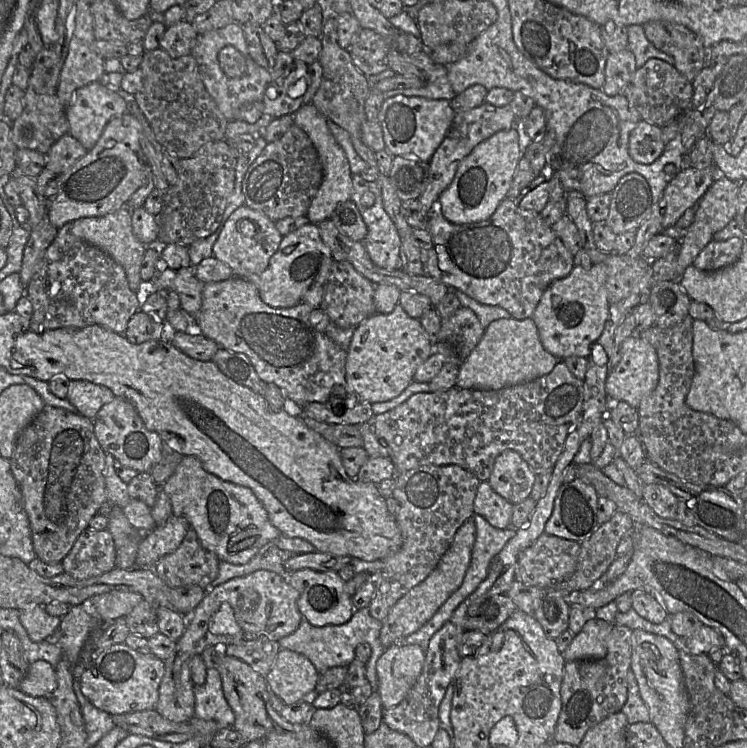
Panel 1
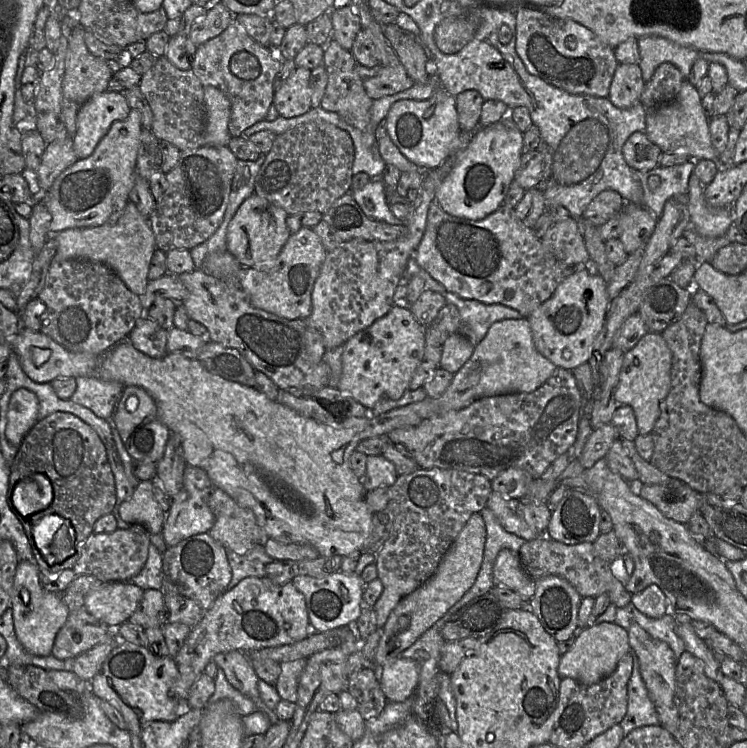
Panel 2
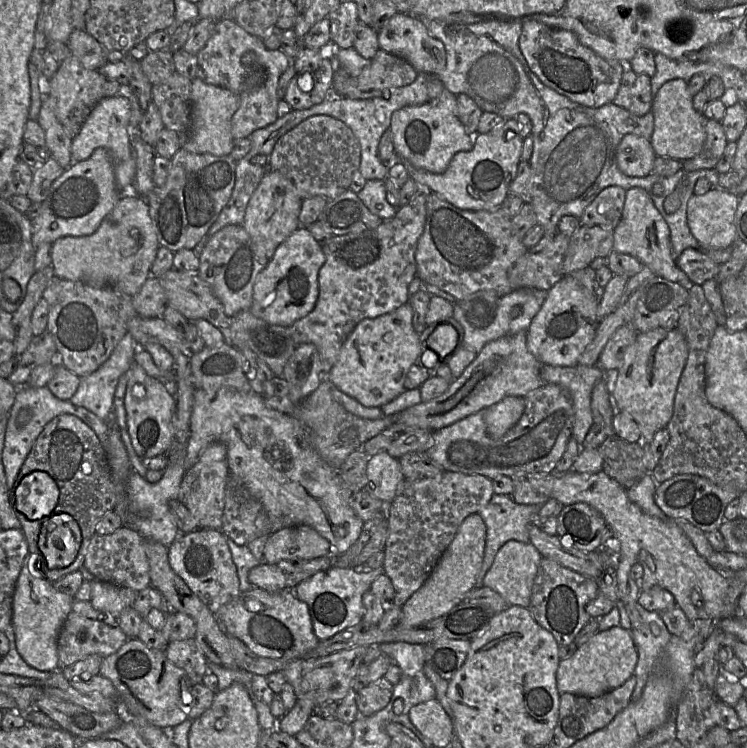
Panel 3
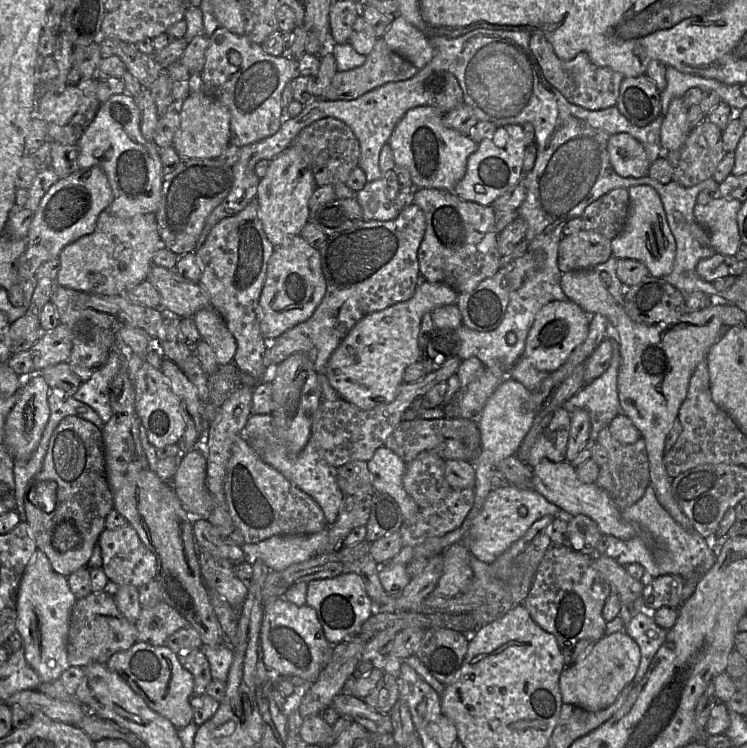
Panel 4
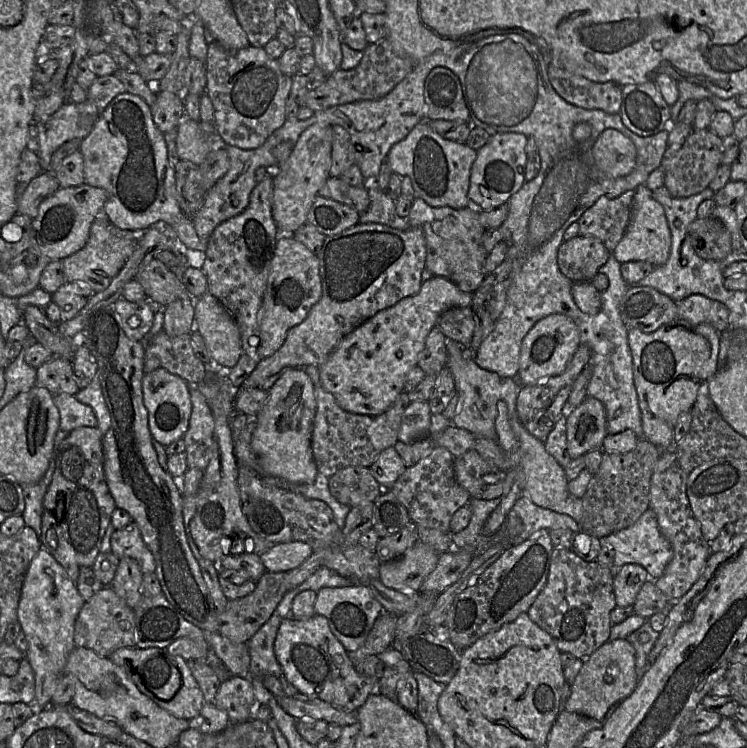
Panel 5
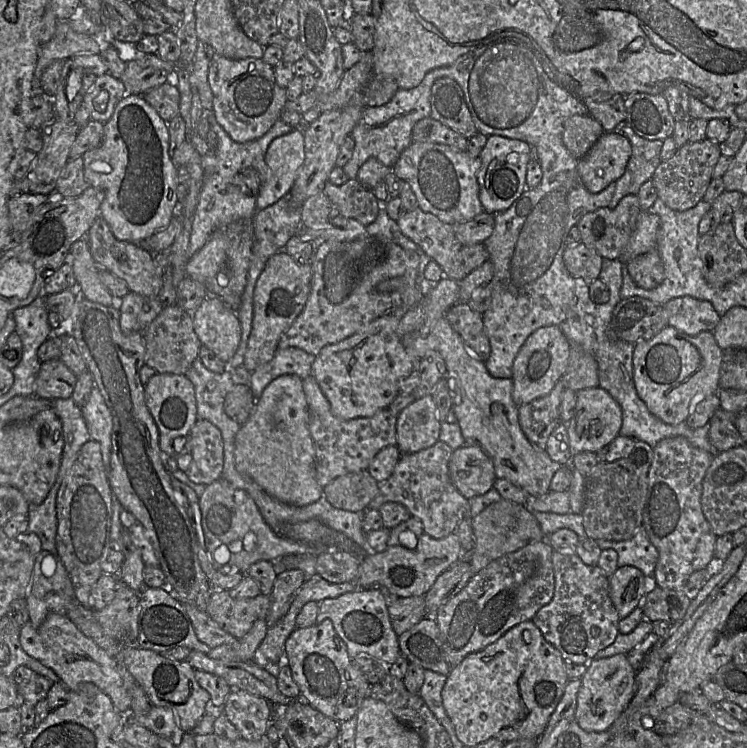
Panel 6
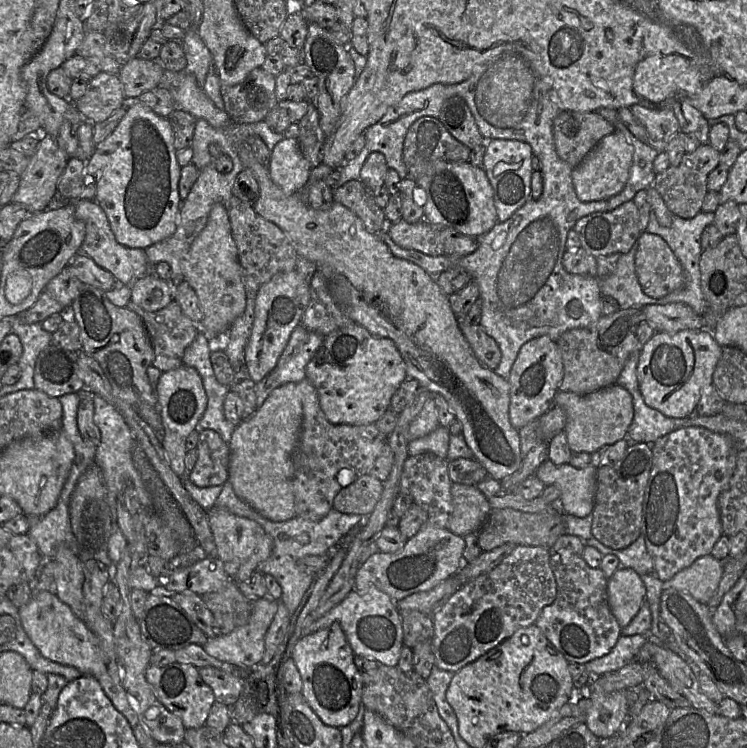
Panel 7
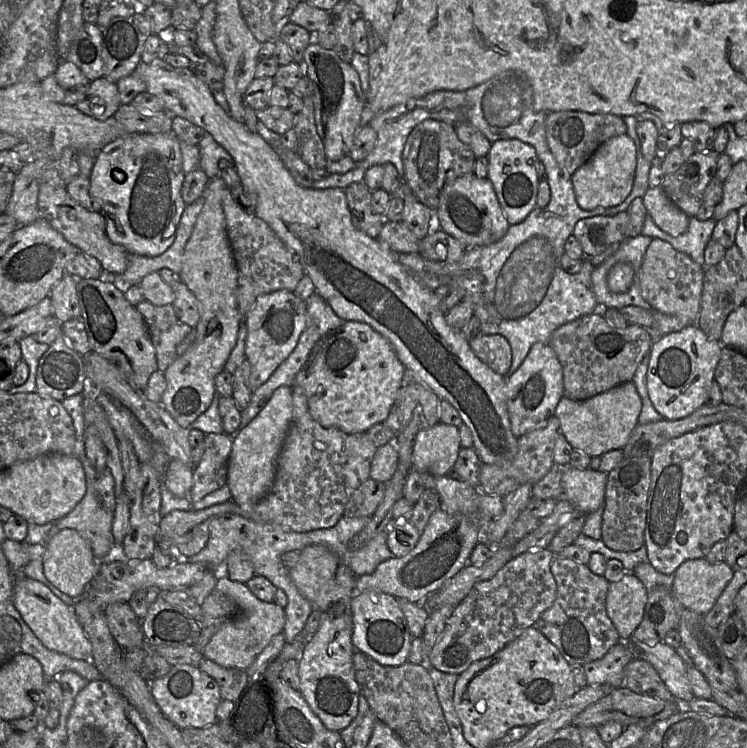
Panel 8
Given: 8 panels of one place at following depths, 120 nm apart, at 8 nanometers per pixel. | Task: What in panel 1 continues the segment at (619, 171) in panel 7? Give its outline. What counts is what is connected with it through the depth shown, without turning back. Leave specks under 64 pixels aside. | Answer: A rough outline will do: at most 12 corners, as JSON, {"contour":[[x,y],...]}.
{"contour":[[642,120],[630,134],[629,154],[651,164],[665,149],[662,129]]}

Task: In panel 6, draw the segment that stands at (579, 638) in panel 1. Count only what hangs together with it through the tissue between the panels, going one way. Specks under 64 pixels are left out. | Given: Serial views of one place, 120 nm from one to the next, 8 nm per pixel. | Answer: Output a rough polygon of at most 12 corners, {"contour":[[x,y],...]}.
{"contour":[[627,655],[592,659],[575,720],[607,731],[632,699]]}

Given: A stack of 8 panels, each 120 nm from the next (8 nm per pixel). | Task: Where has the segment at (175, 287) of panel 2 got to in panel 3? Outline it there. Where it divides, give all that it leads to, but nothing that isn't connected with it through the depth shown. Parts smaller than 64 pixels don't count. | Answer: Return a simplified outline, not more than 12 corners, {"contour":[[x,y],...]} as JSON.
{"contour":[[149,276],[132,296],[137,315],[160,316],[167,297],[159,277]]}

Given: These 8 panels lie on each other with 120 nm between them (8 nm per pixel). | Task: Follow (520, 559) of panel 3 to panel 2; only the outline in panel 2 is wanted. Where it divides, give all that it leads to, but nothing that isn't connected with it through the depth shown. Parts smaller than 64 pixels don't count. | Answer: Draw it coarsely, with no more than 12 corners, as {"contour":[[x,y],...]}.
{"contour":[[502,549],[493,566],[494,584],[528,603],[536,581],[518,552]]}

